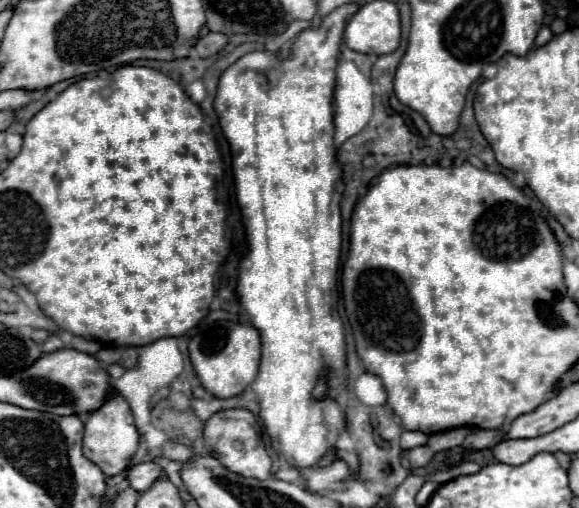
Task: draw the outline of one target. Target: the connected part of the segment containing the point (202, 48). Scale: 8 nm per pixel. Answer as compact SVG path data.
M209 32L207 36L203 36L197 46L195 46L195 52L201 56L201 58L209 58L209 56L215 56L217 52L221 52L225 46L227 46L229 38L225 34L215 34L215 32Z

